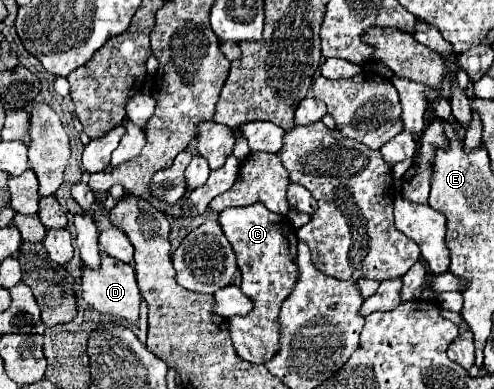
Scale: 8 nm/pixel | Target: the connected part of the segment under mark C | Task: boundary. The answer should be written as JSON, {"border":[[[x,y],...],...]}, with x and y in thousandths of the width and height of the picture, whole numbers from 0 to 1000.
{"border":[[[534,524],[462,535],[441,555],[441,571],[482,658],[482,689],[490,704],[486,740],[498,761],[514,771],[514,797],[502,812],[474,812],[462,823],[470,879],[482,915],[502,931],[530,936],[547,925],[563,900],[563,797],[571,771],[595,740],[595,720],[603,715],[599,586],[583,581],[587,566],[579,555],[538,540]]]}

